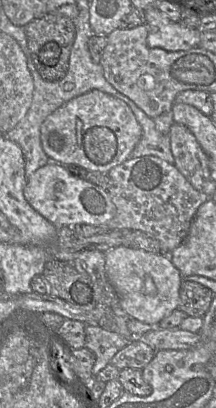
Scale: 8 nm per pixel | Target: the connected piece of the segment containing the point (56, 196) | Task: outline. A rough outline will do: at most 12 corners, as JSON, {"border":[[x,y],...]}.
{"border":[[48,162],[27,178],[30,206],[55,227],[104,225],[106,190]]}

